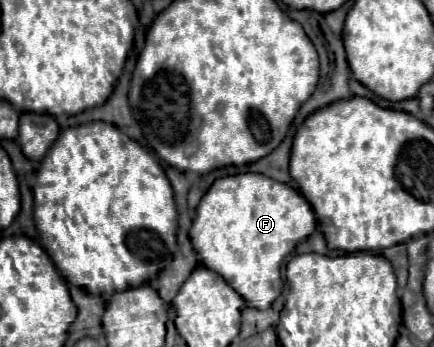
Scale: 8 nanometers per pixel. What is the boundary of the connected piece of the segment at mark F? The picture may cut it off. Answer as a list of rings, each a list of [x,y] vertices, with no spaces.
[[[246,172],[214,180],[214,184],[206,190],[196,208],[196,218],[190,228],[190,240],[204,266],[228,280],[228,284],[244,298],[246,306],[266,310],[282,294],[284,284],[280,276],[280,266],[284,259],[300,240],[310,236],[314,230],[316,218],[312,214],[312,208],[296,188],[272,180],[264,174]]]

